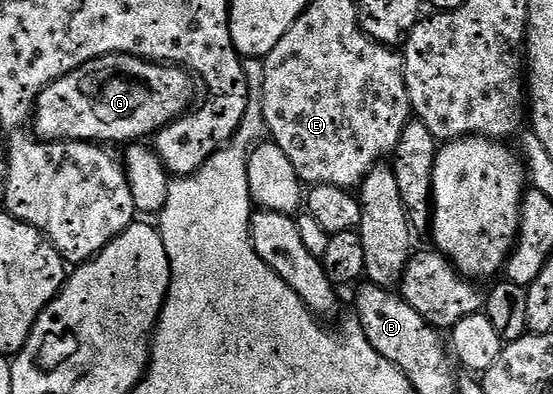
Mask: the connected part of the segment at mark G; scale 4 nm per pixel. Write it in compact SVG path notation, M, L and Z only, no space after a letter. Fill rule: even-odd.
M113 52L100 58L92 58L76 70L56 78L38 95L32 113L32 132L37 139L47 142L85 140L103 146L110 146L113 140L118 144L123 143L122 145L127 142L142 142L147 139L145 136L150 136L161 128L162 131L169 129L172 121L191 111L195 103L194 84L196 85L195 77L176 64L146 60L143 56L132 56L128 52Z

